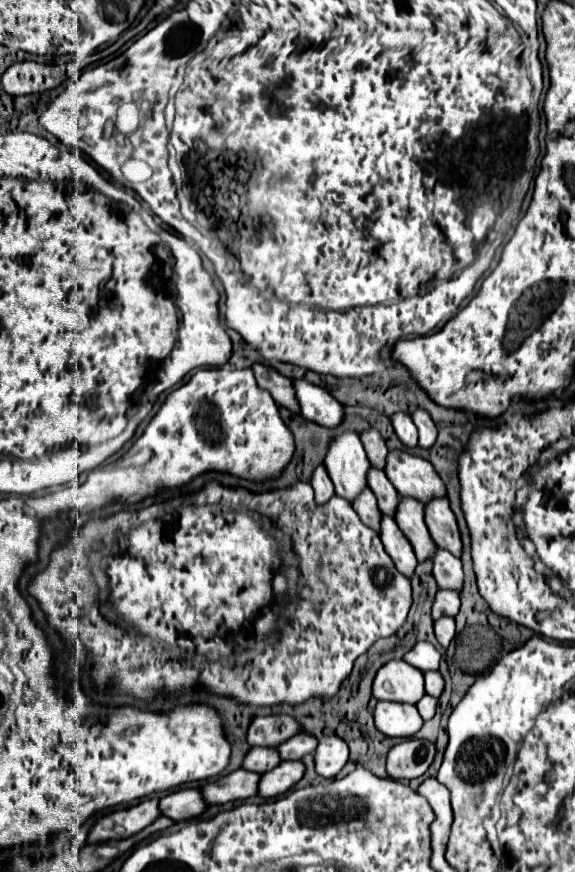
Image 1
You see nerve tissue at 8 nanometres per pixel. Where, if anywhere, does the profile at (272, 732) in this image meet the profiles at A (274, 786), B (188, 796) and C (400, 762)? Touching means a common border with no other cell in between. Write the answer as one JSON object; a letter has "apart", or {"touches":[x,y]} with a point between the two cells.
{"A":"apart","B":"apart","C":"apart"}

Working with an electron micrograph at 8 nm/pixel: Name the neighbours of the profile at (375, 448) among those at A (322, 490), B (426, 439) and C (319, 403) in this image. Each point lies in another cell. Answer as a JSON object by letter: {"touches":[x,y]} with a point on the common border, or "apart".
{"A":"apart","B":"apart","C":"apart"}

